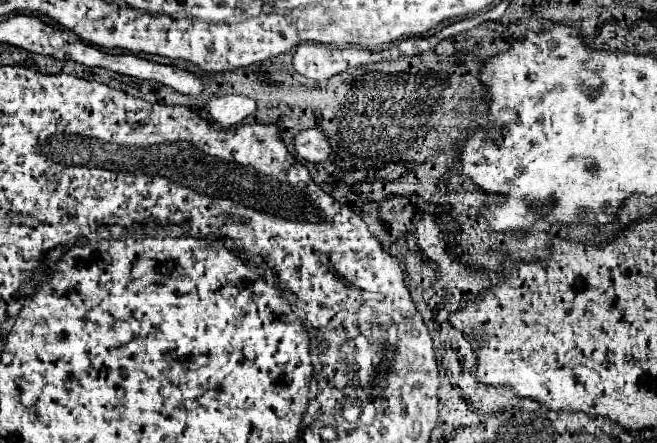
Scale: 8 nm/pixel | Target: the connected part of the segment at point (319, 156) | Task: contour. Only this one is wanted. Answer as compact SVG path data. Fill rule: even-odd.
M314 127L303 130L294 137L294 151L297 156L306 161L319 163L328 158L330 143L328 143L326 135Z

